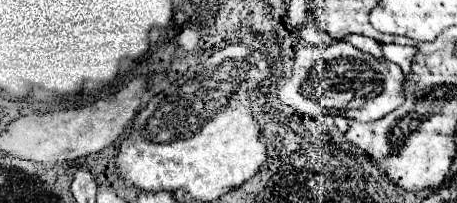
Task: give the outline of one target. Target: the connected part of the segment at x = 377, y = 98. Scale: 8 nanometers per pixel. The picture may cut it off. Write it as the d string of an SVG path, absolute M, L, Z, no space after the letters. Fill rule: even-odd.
M334 41L320 55L316 55L316 83L324 87L324 91L336 91L336 95L348 95L348 103L344 103L346 117L362 117L356 121L376 121L396 107L404 103L404 91L402 91L402 71L396 63L386 59L376 59L370 53L364 53L350 45L348 41ZM360 109L362 115L358 115Z

